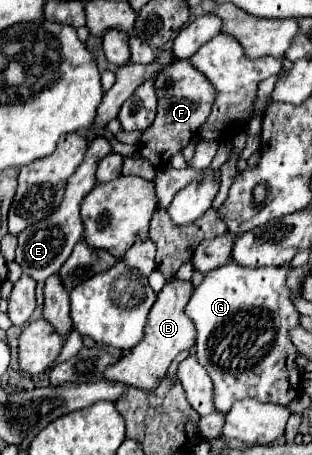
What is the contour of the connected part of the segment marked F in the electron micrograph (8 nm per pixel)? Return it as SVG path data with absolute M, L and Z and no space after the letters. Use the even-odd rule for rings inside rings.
M176 60L158 72L154 78L154 88L158 96L156 118L150 128L142 132L142 138L136 146L136 152L150 160L154 168L164 168L168 160L178 154L198 132L198 128L206 122L212 104L214 104L214 88L212 84L190 64L190 60Z

